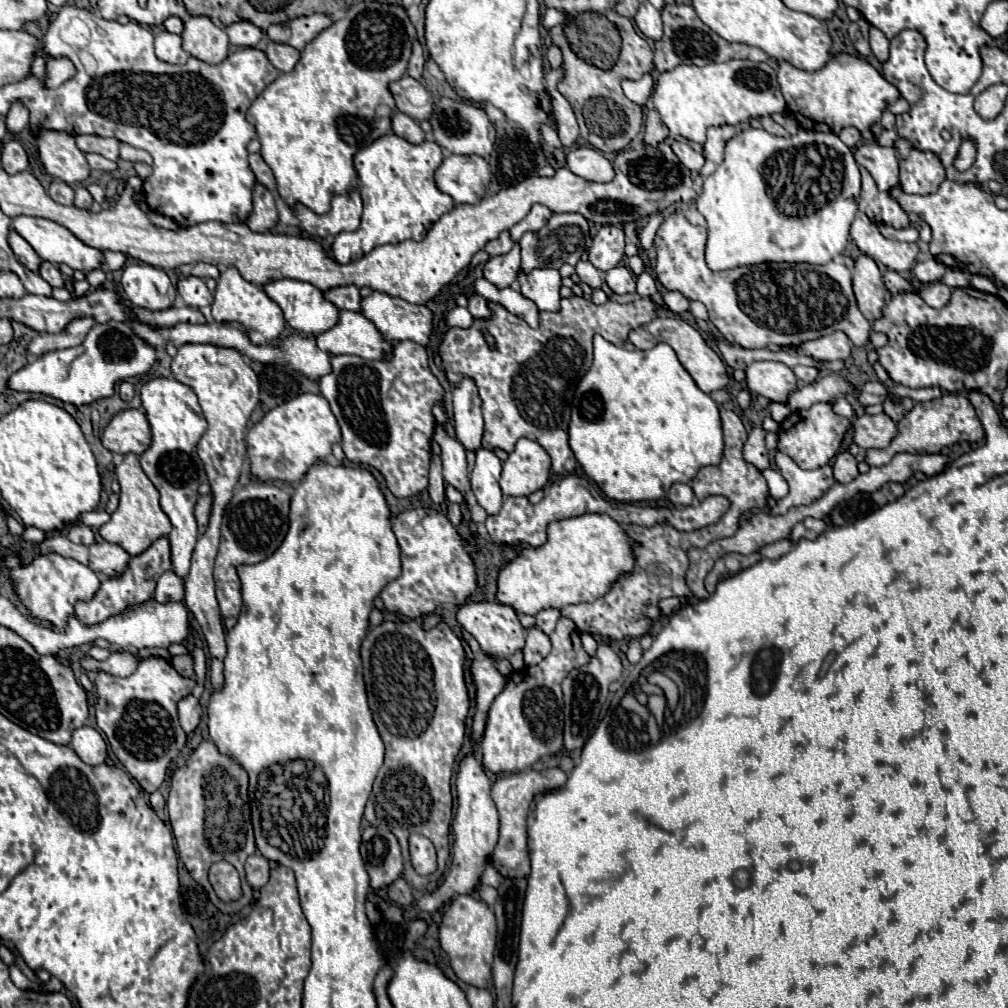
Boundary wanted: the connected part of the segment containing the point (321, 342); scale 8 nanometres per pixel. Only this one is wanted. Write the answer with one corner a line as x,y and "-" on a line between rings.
339,310
337,324
317,334
317,346
331,356
355,354
365,360
381,360
391,350
375,326
361,312
351,310

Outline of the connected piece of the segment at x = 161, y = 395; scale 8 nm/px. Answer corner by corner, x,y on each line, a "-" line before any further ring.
155,378
145,382
141,388
141,402
151,426
153,440
151,446
139,456
139,462
147,478
161,494
161,508
169,516
173,526
169,534
173,570
175,574
185,578
197,542
197,522
193,516
193,506
199,496
197,488
201,482
207,480
203,464
197,456
197,440
205,432
207,424
197,404
195,392
175,378

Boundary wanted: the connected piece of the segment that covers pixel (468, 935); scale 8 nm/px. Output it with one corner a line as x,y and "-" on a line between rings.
455,896
449,908
443,914
441,926
439,926
439,946
449,956
449,964
459,980
465,984
477,984
477,988
489,988
493,990
493,976
491,976
491,964
493,964
493,952
495,952
495,934
497,924
495,916
489,910
489,906
477,896

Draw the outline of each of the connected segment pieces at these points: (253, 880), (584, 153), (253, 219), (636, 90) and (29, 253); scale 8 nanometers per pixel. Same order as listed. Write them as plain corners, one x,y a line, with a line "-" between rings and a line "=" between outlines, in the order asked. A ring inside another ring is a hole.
253,854
245,862
245,872
247,872
247,880
249,880
251,888
259,890
269,880
269,860
265,860
265,856
261,856
261,854
=
579,146
567,154
567,166
573,174
593,180
593,182
609,182
613,178
611,162
595,148
=
255,184
253,190
253,210
247,218
247,226
255,232
265,232
277,224
277,206
275,196
263,184
=
645,74
641,80
621,80
621,88
631,102
645,108
647,100
651,98
651,92
653,92
653,78
651,78
651,74
=
9,232
9,246
11,246
11,250
15,252
15,256
17,256
17,260
25,266
25,268
29,268
29,270
33,270
33,272
37,272
39,270
39,256
37,256
37,252
33,252
33,248
29,248
29,244
25,244
25,240
21,240
21,236
17,236
17,232

